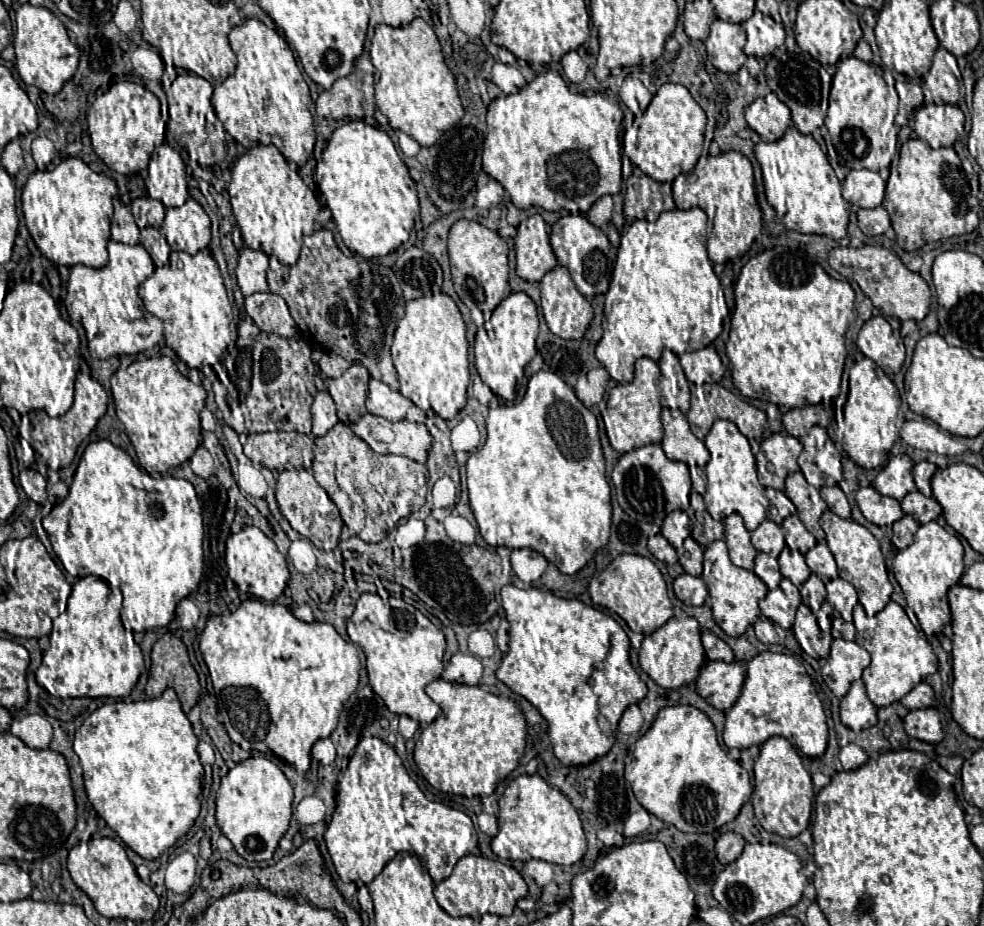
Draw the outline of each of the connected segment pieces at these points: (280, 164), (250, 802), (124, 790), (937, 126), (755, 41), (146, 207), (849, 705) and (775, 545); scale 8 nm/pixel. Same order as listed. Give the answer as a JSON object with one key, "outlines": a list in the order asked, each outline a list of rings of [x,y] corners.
{"outlines":[[[[255,146],[243,154],[235,166],[229,184],[233,216],[245,244],[251,250],[275,256],[281,264],[295,264],[303,244],[303,230],[311,230],[321,206],[301,176],[289,168],[275,146]]],[[[251,756],[227,772],[217,790],[217,824],[245,860],[269,860],[289,830],[293,788],[285,774],[267,758]]],[[[167,688],[155,700],[121,700],[97,708],[75,732],[75,754],[83,766],[83,780],[89,802],[97,814],[119,834],[119,838],[145,860],[155,860],[167,852],[195,824],[201,810],[203,766],[197,754],[199,738],[187,720],[177,694]]],[[[923,104],[915,112],[915,118],[911,120],[911,128],[931,148],[941,148],[941,146],[953,146],[955,140],[963,136],[965,132],[963,122],[965,116],[959,106]]],[[[755,10],[755,14],[743,22],[743,28],[747,32],[747,44],[745,54],[747,56],[771,56],[779,46],[785,42],[785,30],[781,24],[777,24],[771,16],[761,14]]],[[[143,196],[131,202],[131,214],[139,228],[145,228],[145,226],[161,228],[165,213],[166,207],[159,200],[153,200],[149,196]]],[[[855,680],[851,684],[851,690],[843,696],[843,700],[841,700],[841,722],[847,728],[851,728],[853,732],[859,732],[863,728],[877,724],[877,708],[867,698],[863,680]]],[[[763,520],[757,530],[751,532],[751,542],[759,552],[767,552],[769,556],[779,556],[781,550],[785,548],[785,538],[783,530],[779,524],[771,520]]]]}

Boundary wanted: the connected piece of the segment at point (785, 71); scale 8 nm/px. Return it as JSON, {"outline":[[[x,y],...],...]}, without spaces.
{"outline":[[[807,52],[789,54],[787,62],[773,58],[767,62],[765,74],[767,74],[769,90],[773,94],[777,94],[777,98],[781,102],[785,102],[789,106],[791,118],[793,118],[793,122],[801,134],[811,134],[813,130],[823,126],[823,120],[825,120],[828,110],[831,76],[817,60],[813,60]]]}

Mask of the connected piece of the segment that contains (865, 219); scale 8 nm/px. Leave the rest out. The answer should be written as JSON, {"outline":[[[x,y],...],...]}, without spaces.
{"outline":[[[883,206],[871,210],[859,210],[857,218],[859,218],[859,228],[863,230],[865,236],[881,236],[891,226],[889,214]]]}

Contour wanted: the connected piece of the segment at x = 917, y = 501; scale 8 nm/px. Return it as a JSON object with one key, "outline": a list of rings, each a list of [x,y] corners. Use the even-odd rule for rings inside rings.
{"outline":[[[909,492],[903,500],[901,500],[901,508],[905,514],[913,516],[917,522],[925,524],[935,520],[941,514],[941,506],[935,498],[927,498],[921,492]]]}

